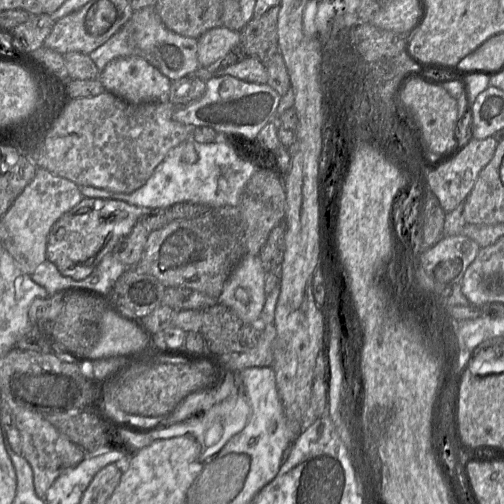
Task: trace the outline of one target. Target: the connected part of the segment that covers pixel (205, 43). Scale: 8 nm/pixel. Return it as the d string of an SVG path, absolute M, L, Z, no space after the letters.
M218 26L202 34L197 42L200 66L212 67L233 47L241 44L241 33L225 26Z

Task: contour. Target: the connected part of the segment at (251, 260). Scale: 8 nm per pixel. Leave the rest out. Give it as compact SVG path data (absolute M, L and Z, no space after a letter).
M246 255L225 282L218 303L233 310L243 321L258 324L267 296L264 290L266 275L259 255Z

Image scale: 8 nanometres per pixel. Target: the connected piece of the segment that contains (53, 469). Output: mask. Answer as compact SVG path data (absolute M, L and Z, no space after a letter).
M3 394L12 410L21 437L22 456L33 471L34 489L38 497L44 499L54 481L67 469L72 469L86 459L86 451L61 434L40 413L19 406L12 397Z

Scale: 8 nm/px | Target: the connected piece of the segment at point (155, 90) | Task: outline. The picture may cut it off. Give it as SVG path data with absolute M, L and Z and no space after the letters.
M119 57L99 74L105 91L132 104L167 102L171 80L141 57Z

